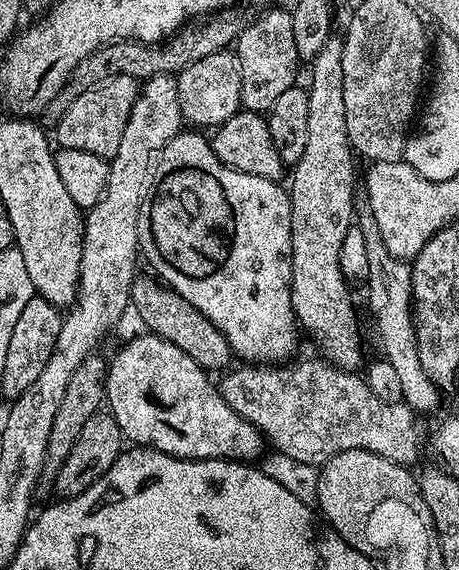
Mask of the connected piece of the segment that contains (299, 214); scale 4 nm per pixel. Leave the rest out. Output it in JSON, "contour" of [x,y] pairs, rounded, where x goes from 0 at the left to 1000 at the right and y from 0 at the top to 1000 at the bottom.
{"contour":[[[723,60],[697,95],[673,114],[671,251],[654,284],[638,289],[641,318],[627,323],[636,361],[636,453],[632,521],[643,563],[702,609],[699,623],[732,646],[791,644],[789,589],[780,584],[780,547],[763,521],[765,500],[745,479],[743,432],[776,379],[771,365],[771,281],[758,221],[749,207],[747,65]]]}

